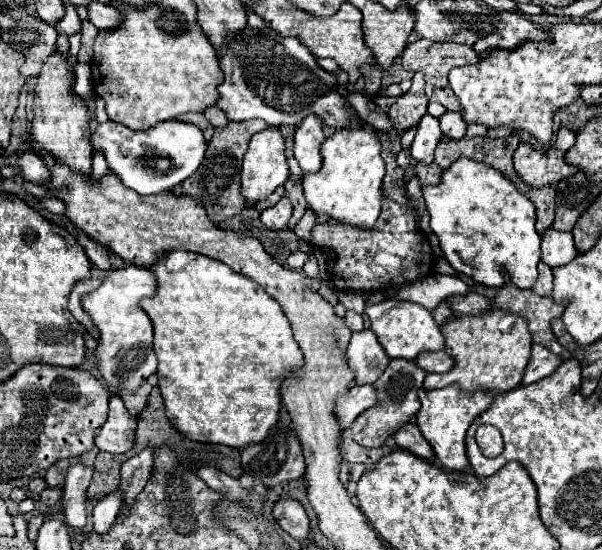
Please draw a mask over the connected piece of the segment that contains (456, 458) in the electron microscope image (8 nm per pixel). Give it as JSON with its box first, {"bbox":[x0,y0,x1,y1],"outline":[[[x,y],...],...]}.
{"bbox":[416,386,494,470],"outline":[[[446,386],[438,390],[420,388],[418,398],[422,406],[416,414],[416,424],[422,436],[434,448],[438,464],[446,470],[466,470],[468,466],[466,446],[464,446],[466,430],[470,428],[472,420],[490,406],[490,402],[494,400],[494,394],[482,394],[482,390],[474,390],[474,394],[466,394],[464,390],[460,390],[460,386]]]}

